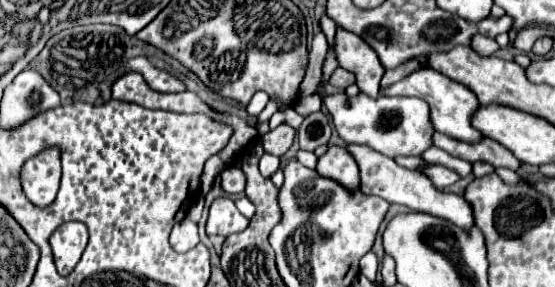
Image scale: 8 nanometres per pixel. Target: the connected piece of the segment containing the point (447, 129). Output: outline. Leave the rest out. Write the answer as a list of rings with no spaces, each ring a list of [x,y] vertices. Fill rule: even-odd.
[[[422,66],[420,70],[412,72],[404,80],[392,84],[390,88],[384,90],[384,94],[386,96],[416,96],[416,98],[426,100],[430,104],[430,110],[432,110],[434,130],[440,134],[446,134],[446,136],[462,140],[462,142],[472,142],[472,144],[476,144],[476,142],[480,142],[480,138],[484,138],[480,132],[476,132],[470,126],[470,118],[480,108],[476,94],[472,90],[468,90],[466,86],[462,86],[460,82],[450,80],[448,76],[440,74],[438,70],[432,70],[430,66]]]

